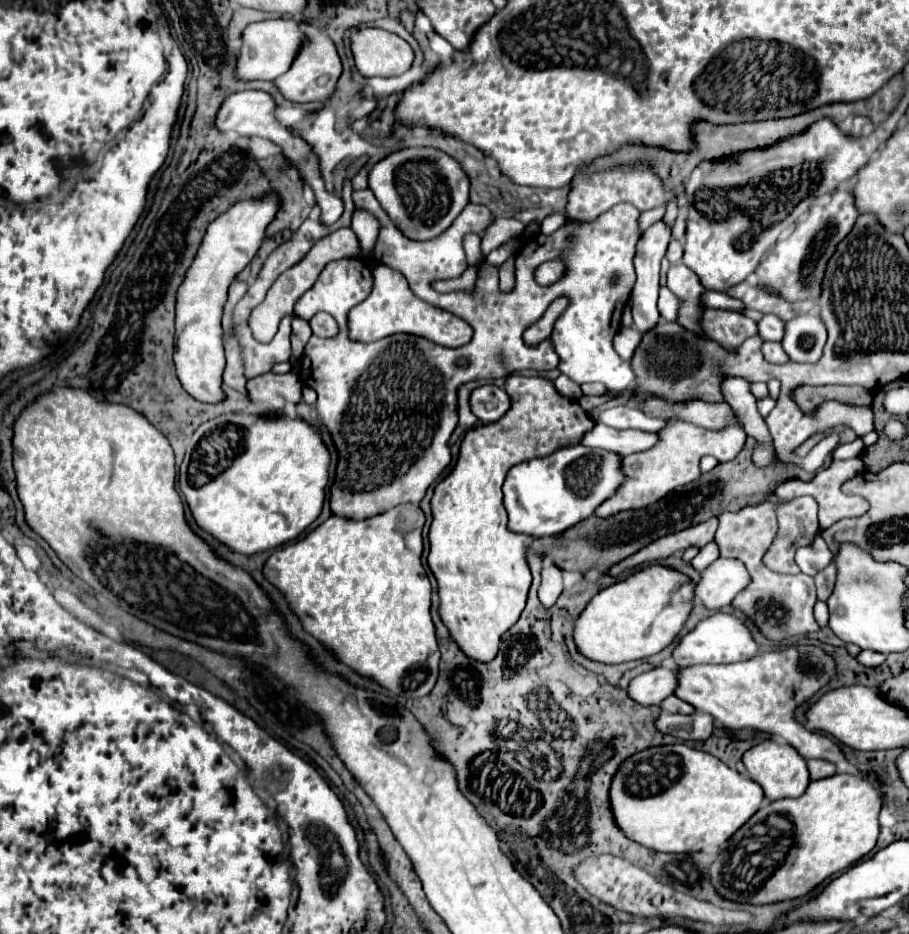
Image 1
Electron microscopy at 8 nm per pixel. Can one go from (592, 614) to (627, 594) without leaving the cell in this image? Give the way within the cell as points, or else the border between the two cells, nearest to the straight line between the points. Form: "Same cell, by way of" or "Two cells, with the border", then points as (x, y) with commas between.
Same cell, by way of (609, 610)

